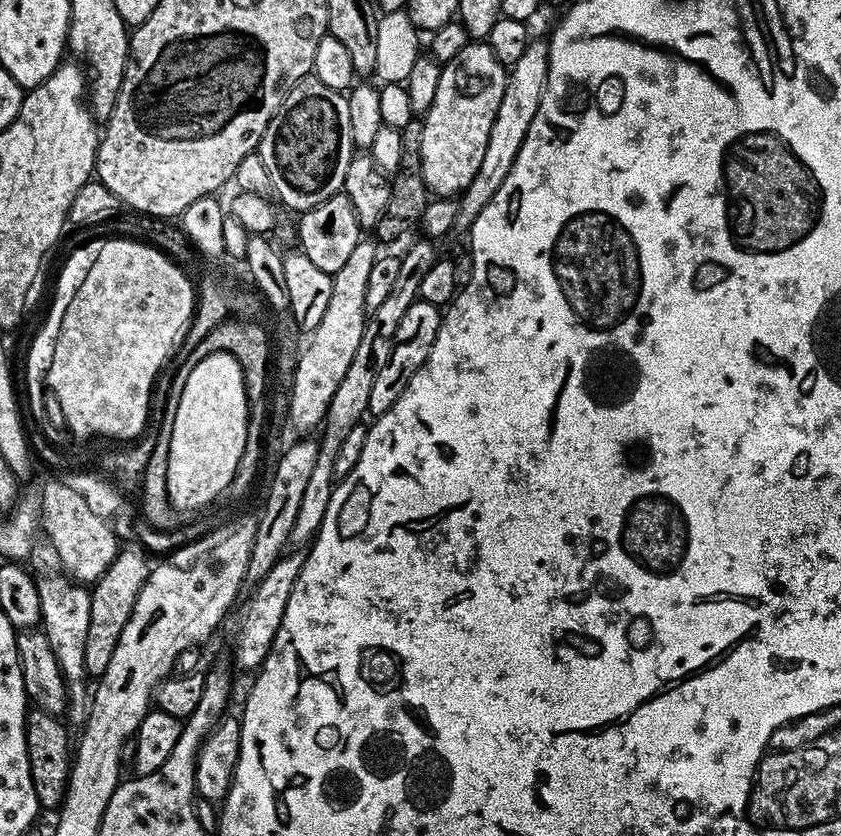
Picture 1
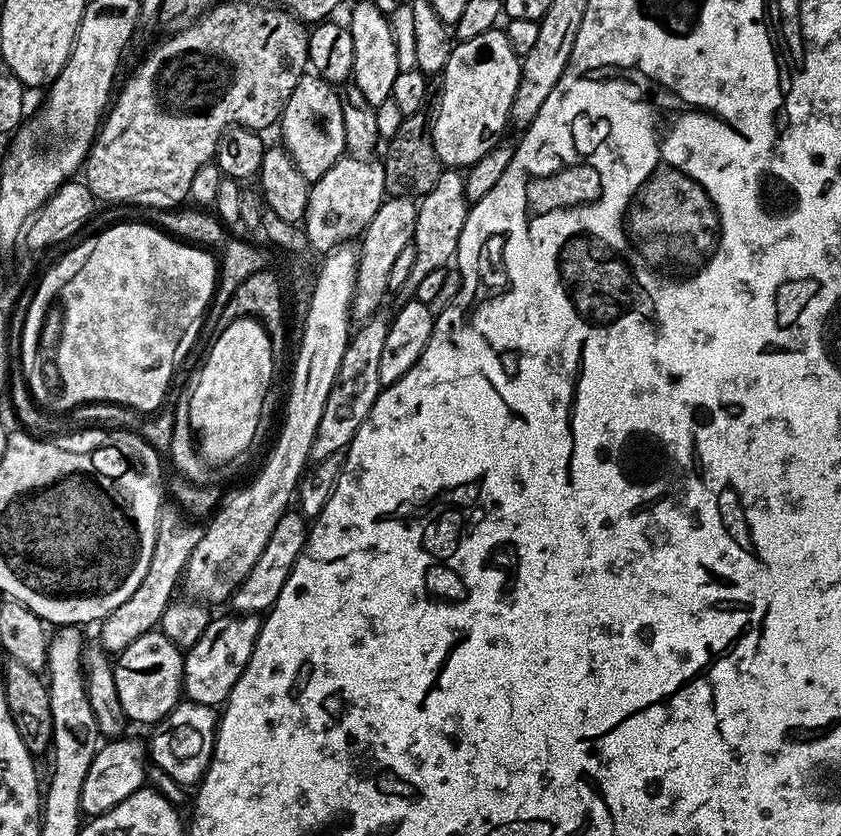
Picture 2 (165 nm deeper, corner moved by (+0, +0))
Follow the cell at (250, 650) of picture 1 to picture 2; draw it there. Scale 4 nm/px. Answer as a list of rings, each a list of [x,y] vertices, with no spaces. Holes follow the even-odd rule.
[[[231,614],[212,618],[202,636],[183,653],[183,695],[199,704],[220,706],[227,701],[232,687],[238,682],[244,667],[250,662],[250,654],[260,637],[261,617],[256,614]]]

